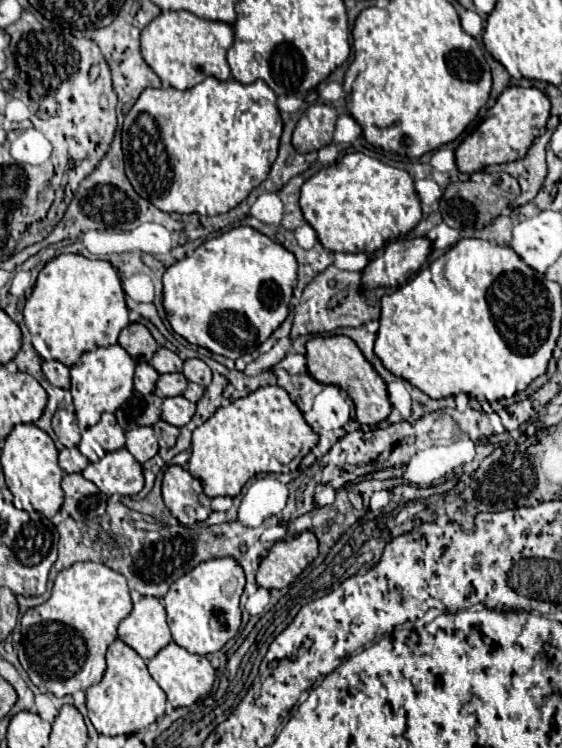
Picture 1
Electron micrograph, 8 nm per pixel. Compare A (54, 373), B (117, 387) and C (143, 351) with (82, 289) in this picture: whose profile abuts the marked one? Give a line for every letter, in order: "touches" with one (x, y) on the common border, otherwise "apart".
A: touches (57, 361)
B: touches (93, 350)
C: touches (122, 329)

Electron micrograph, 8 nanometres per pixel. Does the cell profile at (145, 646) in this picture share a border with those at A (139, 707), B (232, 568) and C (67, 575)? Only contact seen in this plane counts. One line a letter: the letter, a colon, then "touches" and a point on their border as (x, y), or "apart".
A: touches (132, 649)
B: touches (166, 619)
C: touches (123, 619)

